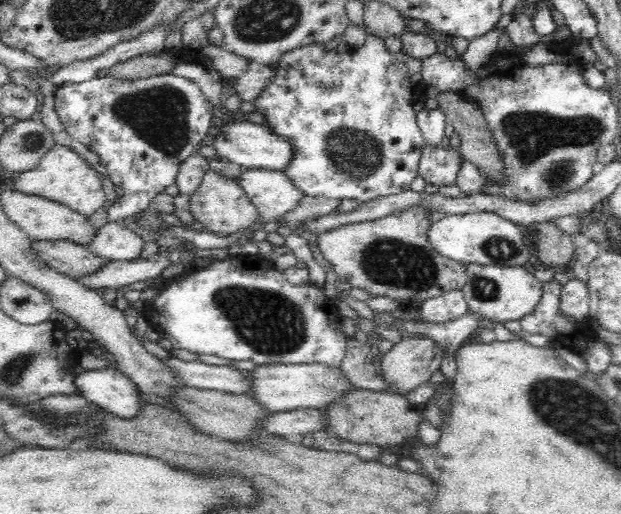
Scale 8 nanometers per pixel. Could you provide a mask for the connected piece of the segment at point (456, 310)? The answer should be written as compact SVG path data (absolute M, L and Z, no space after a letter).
M450 291L449 293L444 293L442 296L439 297L430 297L421 301L416 305L416 308L420 310L421 313L421 320L422 322L447 322L450 320L458 319L458 317L464 315L467 309L467 302L463 297L463 293L460 291Z

